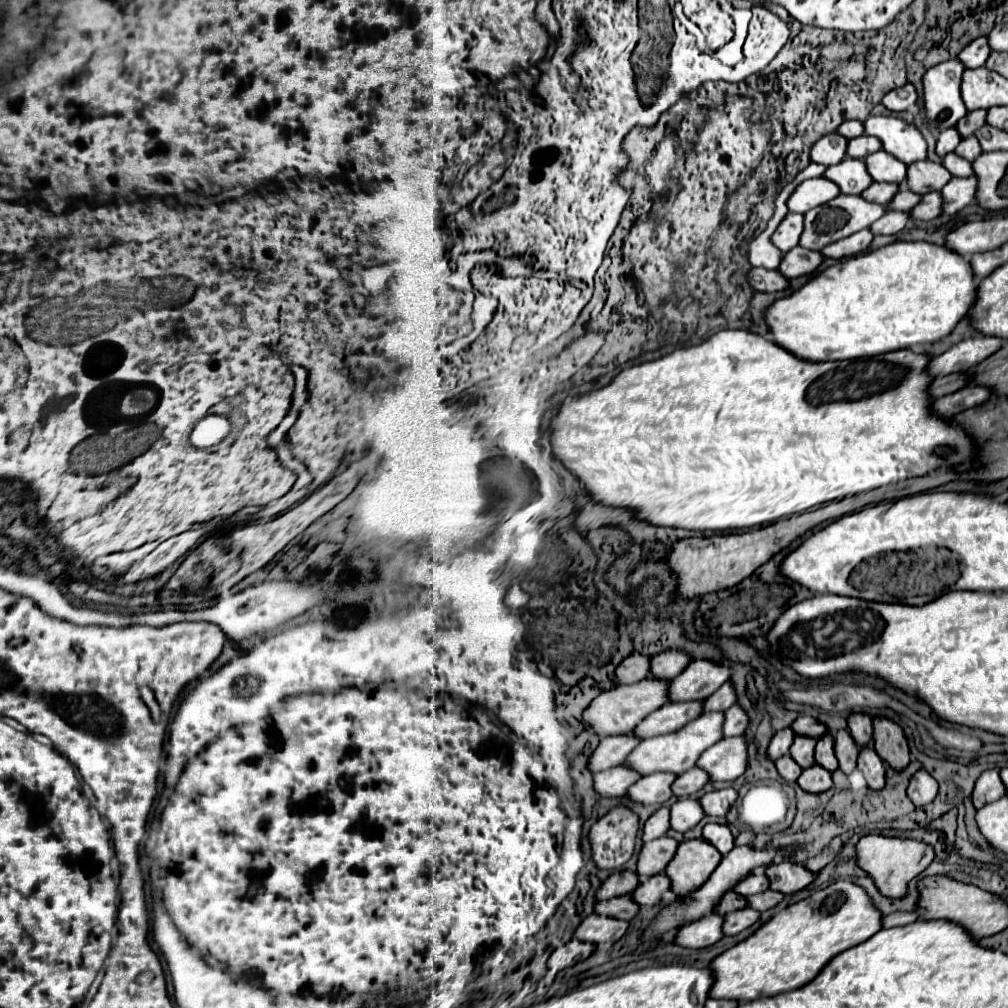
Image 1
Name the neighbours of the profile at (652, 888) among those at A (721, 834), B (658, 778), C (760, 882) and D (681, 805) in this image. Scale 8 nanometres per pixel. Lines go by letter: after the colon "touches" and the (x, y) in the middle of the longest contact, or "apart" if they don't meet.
A: apart
B: apart
C: apart
D: apart

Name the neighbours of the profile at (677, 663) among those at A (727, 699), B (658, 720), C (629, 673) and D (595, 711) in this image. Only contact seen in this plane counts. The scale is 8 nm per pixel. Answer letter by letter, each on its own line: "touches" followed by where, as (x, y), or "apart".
A: apart
B: apart
C: touches (650, 667)
D: touches (659, 677)

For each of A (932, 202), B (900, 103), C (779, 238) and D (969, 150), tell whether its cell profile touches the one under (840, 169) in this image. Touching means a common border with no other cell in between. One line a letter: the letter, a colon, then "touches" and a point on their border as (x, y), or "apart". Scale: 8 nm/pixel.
A: apart
B: apart
C: apart
D: apart

